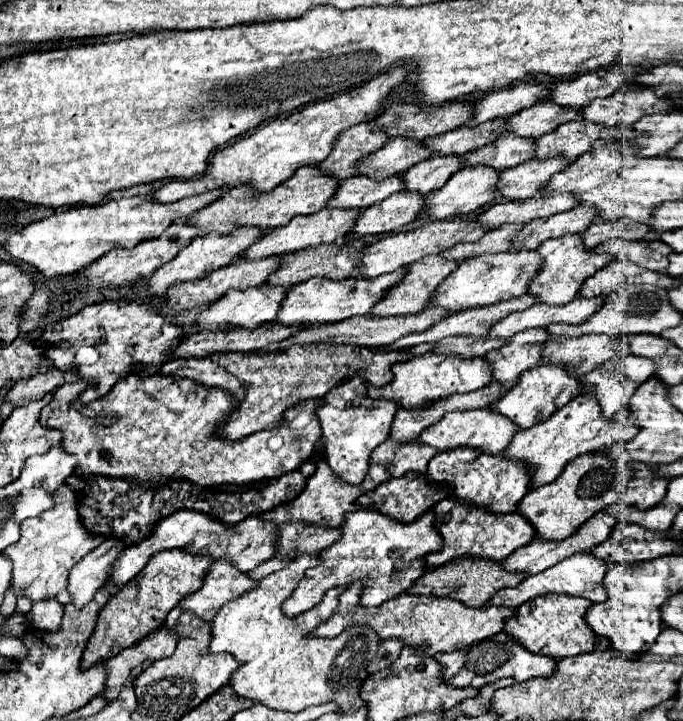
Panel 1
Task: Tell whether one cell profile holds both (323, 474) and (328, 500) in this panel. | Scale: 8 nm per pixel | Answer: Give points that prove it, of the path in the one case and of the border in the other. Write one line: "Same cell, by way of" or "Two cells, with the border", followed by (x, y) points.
Same cell, by way of (328, 486), (324, 500)

